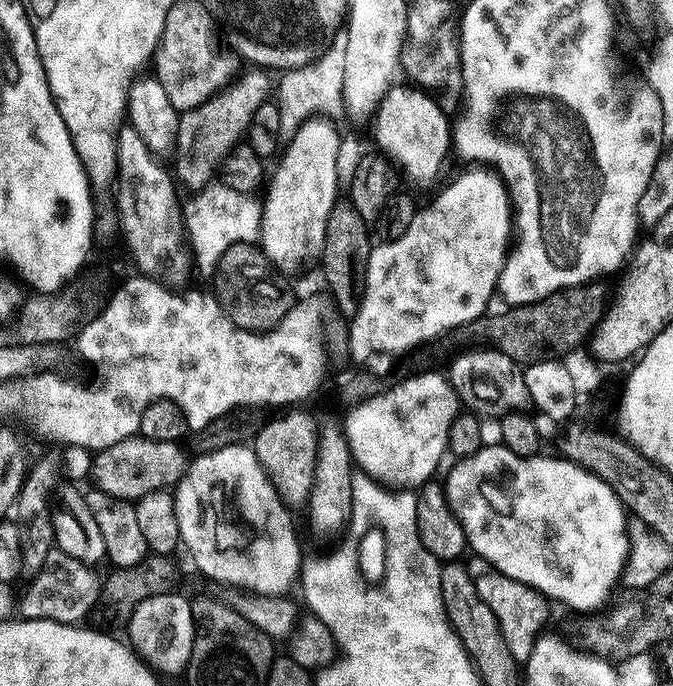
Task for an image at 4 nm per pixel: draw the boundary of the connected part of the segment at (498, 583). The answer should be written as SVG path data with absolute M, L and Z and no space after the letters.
M472 558L472 561L467 561L466 567L478 590L478 598L482 598L482 602L486 602L490 610L494 610L494 618L513 659L517 662L528 661L536 644L536 637L541 635L543 628L540 627L548 620L549 601L530 585L518 582L493 568L488 560Z

